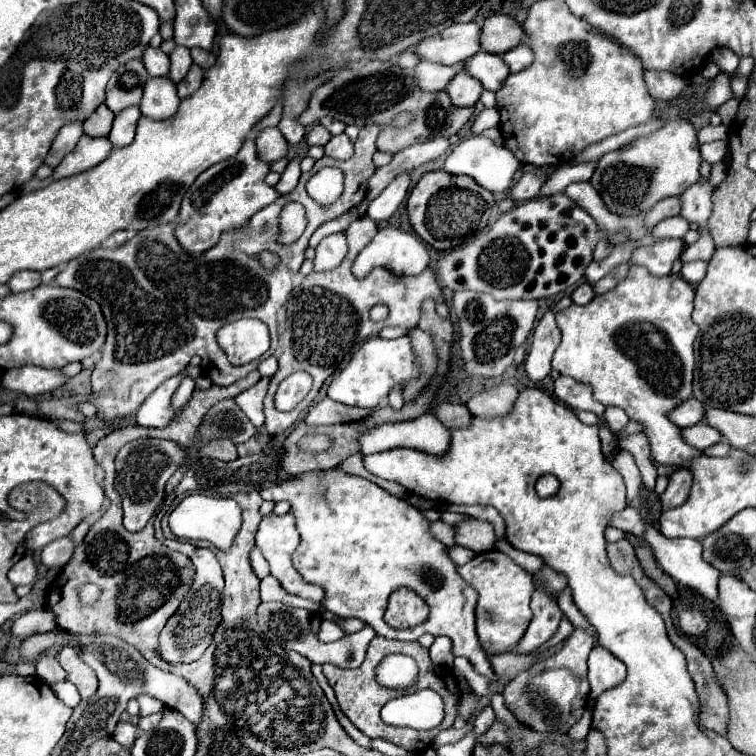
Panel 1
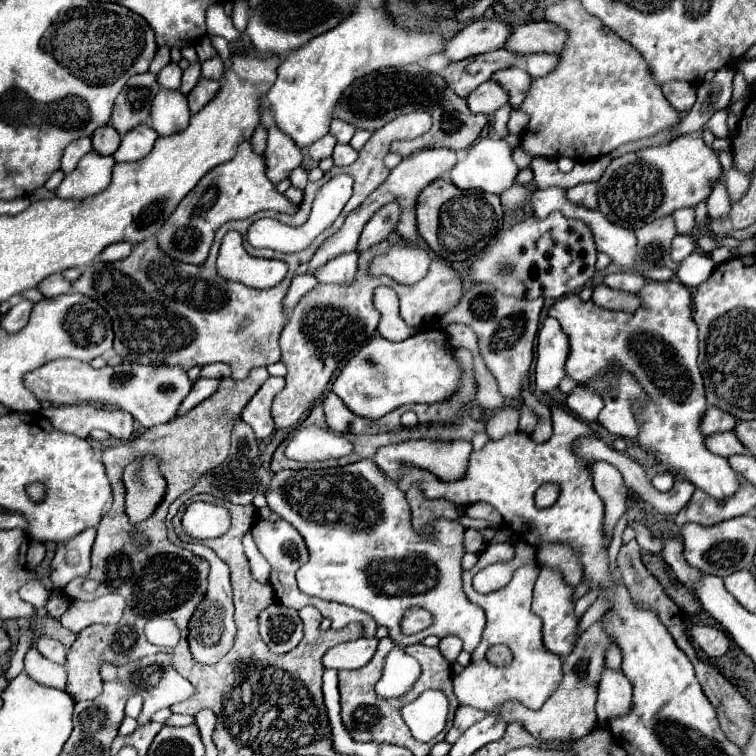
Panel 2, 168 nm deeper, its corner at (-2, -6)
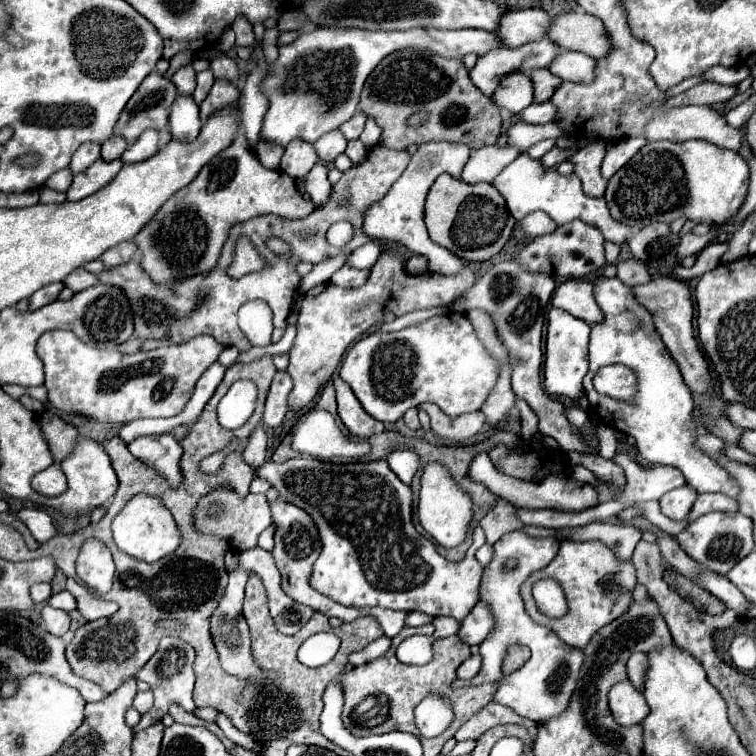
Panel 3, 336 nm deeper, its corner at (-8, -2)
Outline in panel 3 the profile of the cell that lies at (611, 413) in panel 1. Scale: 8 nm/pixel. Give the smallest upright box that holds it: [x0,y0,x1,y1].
[584,277,738,499]

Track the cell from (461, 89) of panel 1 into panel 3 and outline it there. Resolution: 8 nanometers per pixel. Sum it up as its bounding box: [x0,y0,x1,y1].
[492,73,534,115]

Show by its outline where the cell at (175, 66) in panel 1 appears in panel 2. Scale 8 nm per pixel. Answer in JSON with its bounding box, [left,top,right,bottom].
[180,63,200,95]

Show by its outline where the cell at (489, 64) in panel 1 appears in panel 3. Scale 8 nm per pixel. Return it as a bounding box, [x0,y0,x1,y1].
[530,69,562,103]

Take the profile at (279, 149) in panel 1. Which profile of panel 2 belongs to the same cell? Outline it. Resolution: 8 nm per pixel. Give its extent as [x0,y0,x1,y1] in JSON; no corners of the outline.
[260,97,302,183]

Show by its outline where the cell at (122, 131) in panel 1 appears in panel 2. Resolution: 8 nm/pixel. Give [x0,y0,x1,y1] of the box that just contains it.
[114,123,158,163]

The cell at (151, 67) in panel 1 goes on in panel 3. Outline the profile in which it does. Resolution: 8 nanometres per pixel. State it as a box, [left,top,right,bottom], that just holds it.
[172,65,196,95]

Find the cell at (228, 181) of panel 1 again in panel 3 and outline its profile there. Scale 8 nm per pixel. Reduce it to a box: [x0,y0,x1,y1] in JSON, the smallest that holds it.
[134,133,316,283]

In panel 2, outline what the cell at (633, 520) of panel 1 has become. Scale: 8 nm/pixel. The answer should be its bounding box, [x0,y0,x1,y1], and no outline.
[632,523,662,553]

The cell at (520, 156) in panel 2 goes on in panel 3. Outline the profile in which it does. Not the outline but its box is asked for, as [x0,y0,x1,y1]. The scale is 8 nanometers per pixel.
[527,139,556,160]

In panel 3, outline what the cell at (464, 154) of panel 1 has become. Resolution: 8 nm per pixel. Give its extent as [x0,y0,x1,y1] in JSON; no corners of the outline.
[462,143,520,183]

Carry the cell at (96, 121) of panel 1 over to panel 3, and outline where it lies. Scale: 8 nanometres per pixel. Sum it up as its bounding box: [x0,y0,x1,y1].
[102,135,128,161]

